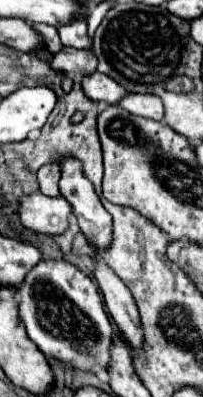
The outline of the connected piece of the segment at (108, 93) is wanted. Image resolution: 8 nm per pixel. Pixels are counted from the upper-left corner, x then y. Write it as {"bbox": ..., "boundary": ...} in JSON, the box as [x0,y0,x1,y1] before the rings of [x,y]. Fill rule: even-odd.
{"bbox":[81,72,127,104],"boundary":[[[99,72],[83,78],[81,86],[83,86],[83,92],[95,102],[105,100],[109,104],[117,104],[123,96],[127,96],[127,90],[123,86],[119,86],[115,80],[111,80],[105,74],[99,74]]]}

